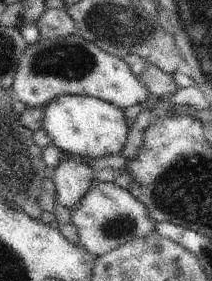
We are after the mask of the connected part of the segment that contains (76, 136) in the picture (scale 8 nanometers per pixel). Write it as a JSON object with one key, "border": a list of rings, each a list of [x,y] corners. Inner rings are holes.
{"border":[[[60,96],[44,107],[43,127],[52,143],[68,154],[99,160],[120,154],[130,131],[123,109],[104,100],[80,96]]]}

